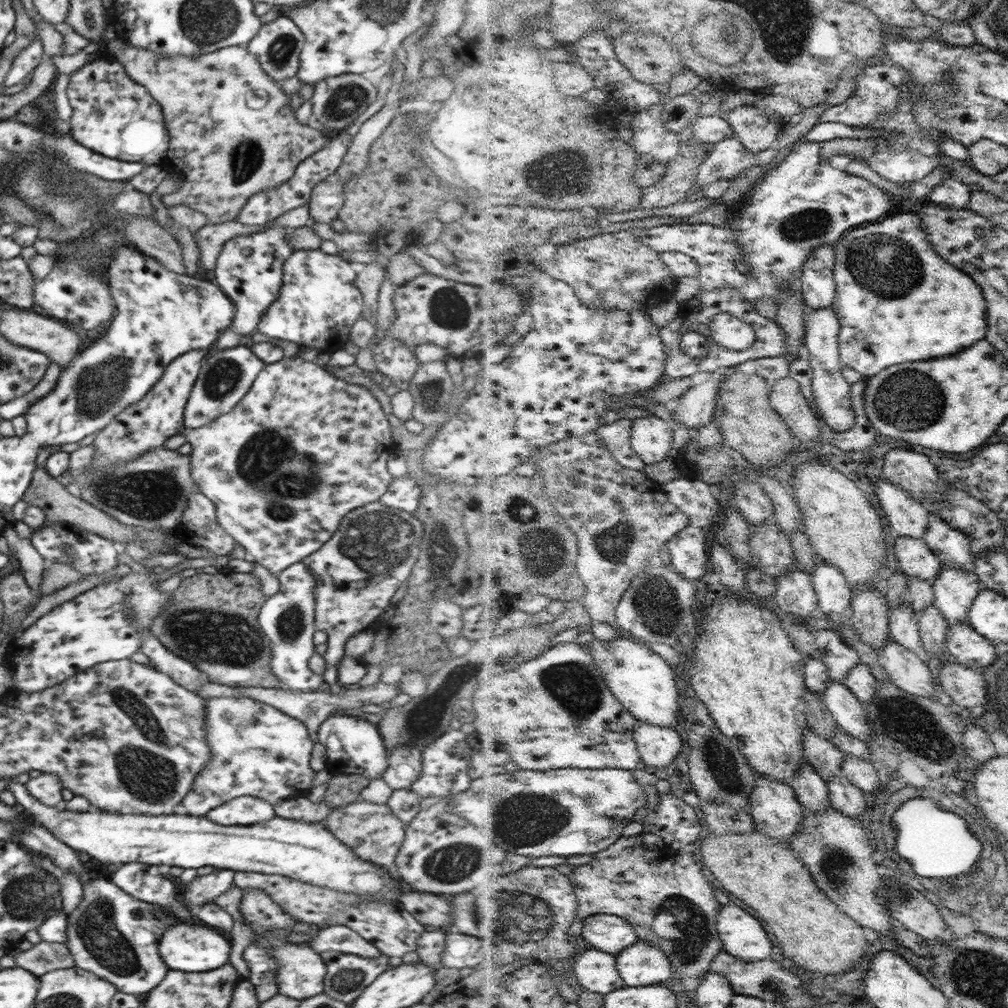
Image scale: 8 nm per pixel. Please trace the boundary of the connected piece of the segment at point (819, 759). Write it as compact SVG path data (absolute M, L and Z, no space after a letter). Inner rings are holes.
M811 728L807 735L806 756L827 781L834 780L834 776L843 772L847 758L847 755L833 741L823 738Z

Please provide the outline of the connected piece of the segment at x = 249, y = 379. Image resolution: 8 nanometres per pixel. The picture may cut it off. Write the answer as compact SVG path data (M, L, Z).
M247 342L232 348L217 350L210 357L206 356L184 408L185 428L202 428L218 416L230 412L250 390L254 379L265 365L265 362L252 352Z

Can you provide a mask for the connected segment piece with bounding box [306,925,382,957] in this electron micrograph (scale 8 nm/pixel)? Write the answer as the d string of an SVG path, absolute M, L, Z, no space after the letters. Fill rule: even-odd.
M330 925L327 928L320 929L317 936L306 943L318 953L335 950L362 957L382 955L382 952L373 943L368 942L358 932L344 925Z

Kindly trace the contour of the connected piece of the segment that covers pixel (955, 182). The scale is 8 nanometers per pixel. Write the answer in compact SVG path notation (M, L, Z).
M943 178L928 194L928 200L937 204L944 204L959 210L969 209L969 200L972 197L970 186L963 184L957 178Z

